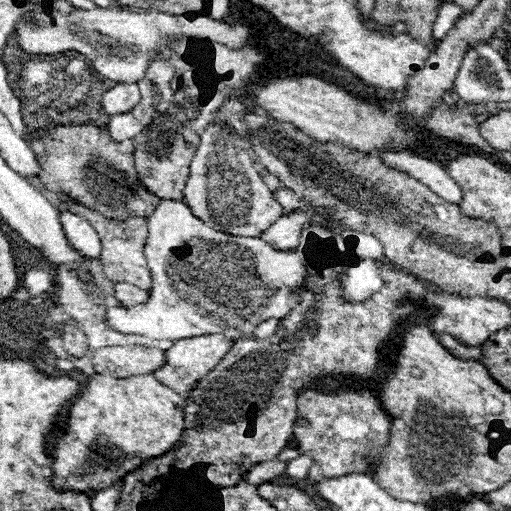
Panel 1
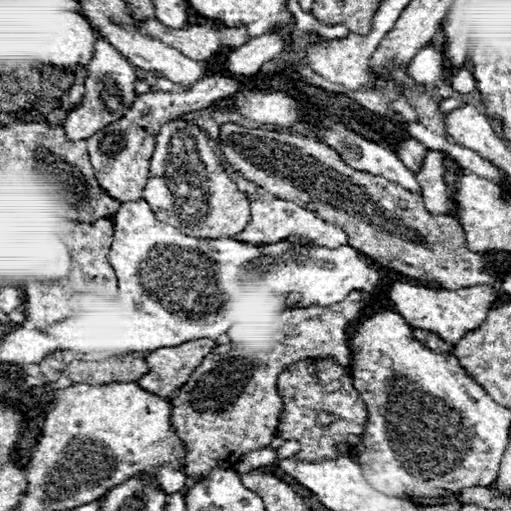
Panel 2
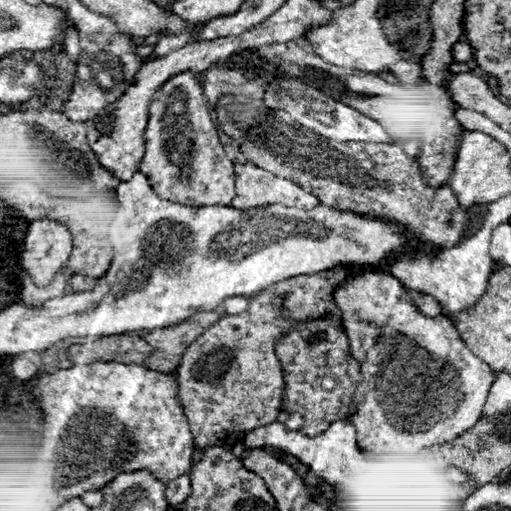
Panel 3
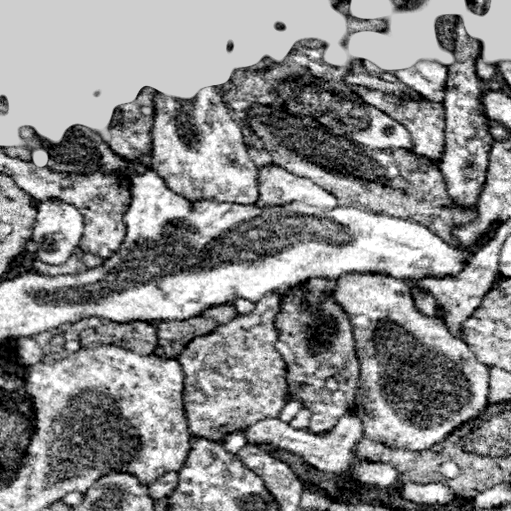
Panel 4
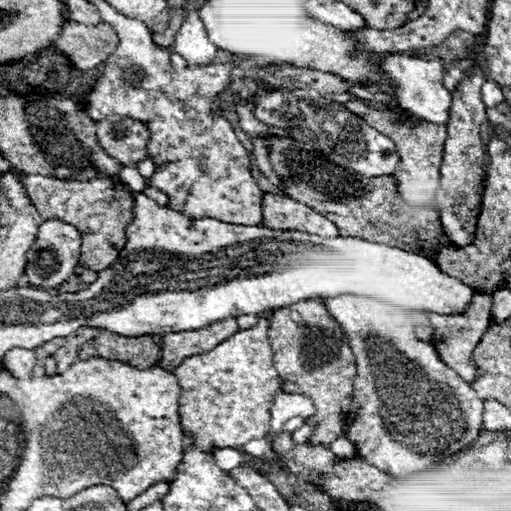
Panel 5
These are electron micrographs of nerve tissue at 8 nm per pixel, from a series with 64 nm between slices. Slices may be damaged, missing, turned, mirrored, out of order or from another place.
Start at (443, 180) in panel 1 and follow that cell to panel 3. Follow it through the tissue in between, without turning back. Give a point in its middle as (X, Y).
(330, 118)

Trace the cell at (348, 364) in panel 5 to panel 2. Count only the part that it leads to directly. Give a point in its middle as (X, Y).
(323, 412)

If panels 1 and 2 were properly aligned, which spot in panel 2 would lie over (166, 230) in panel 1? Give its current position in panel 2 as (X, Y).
(130, 237)

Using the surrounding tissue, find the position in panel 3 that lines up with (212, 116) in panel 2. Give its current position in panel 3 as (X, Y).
(205, 77)

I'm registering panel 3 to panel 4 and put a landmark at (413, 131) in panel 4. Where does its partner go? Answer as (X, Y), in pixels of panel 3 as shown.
(381, 123)

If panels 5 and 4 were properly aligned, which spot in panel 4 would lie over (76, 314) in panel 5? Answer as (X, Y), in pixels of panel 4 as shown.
(80, 298)

